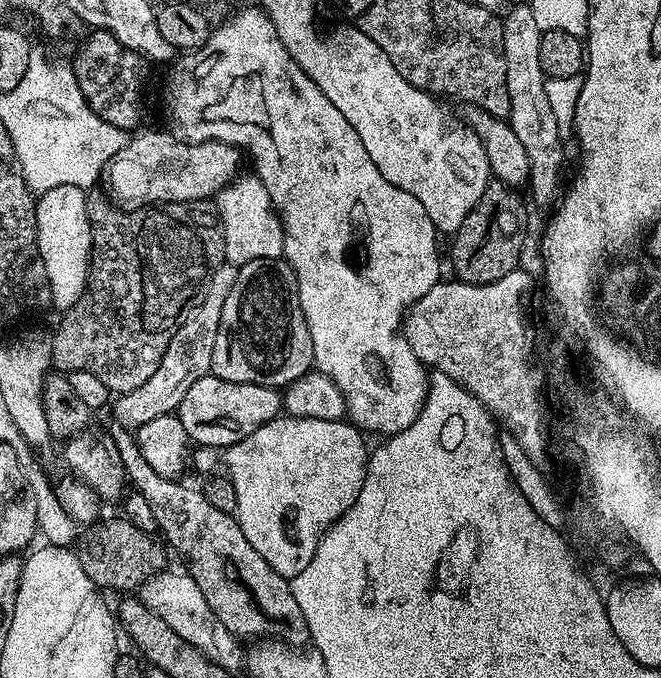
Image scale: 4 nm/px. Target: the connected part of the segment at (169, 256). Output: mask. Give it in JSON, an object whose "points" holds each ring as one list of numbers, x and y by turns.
{"points":[[96,191,87,193,92,231,90,286,84,289,76,305,61,315,64,317,56,333,51,333,52,368,57,373,94,374,109,393,123,394,138,390,138,386,158,370,162,354,166,354,166,346,170,346,170,338,174,338,186,318,192,316,214,262,219,261,224,252,224,230,220,226,219,211,213,205,211,208,208,202,199,206,178,204,171,211,160,206,136,206,125,210,103,191]]}

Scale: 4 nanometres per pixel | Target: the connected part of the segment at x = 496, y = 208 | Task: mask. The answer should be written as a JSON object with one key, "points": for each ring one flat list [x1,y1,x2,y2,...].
{"points":[[489,182,484,197,451,237,453,273,461,284,489,284,517,271,524,252,524,204,516,193,515,187]]}

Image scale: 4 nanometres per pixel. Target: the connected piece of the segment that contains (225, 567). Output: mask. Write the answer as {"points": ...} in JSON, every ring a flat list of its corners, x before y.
{"points":[[136,441,133,444,124,444,124,448,118,448,118,454,122,457,129,485,142,494,142,498,149,503,157,531,166,538,167,547,172,552,176,551,188,563,187,575,192,576,194,582,198,582,198,590,202,590,206,602,210,602,210,610,214,610,220,624,226,626,226,630,230,630,237,638,256,636,252,638,278,640,289,646,307,645,310,640,310,630,306,626,304,611,298,610,298,602,294,602,291,583,285,577,278,575,274,566,270,566,270,562,266,562,266,558,262,558,262,554,258,554,258,550,250,546,235,517,231,513,215,509,206,500,201,489,186,486,180,480,162,478,160,474,155,473,147,465,146,458,140,455]]}

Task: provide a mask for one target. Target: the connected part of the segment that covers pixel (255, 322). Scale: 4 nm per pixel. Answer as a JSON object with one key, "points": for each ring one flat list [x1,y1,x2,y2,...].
{"points":[[262,256,239,265,239,270,234,290,226,294,226,302,222,306,222,322,218,326,218,339,214,342,211,375,235,384,257,384,277,390,287,389,289,384,305,376,314,364,310,330,302,314,296,276,287,260,271,256]]}

